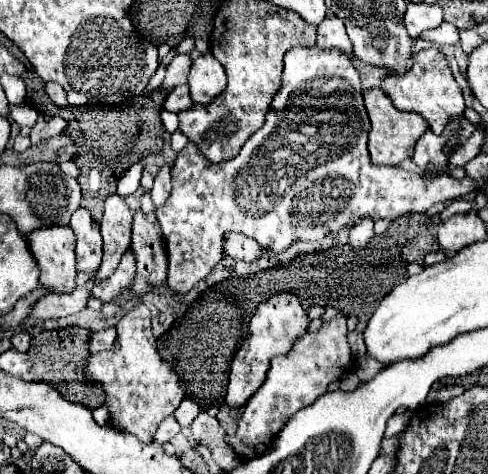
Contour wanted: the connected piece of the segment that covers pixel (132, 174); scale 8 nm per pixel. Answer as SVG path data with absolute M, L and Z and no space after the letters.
M134 164L130 166L122 178L118 180L118 190L116 194L120 194L120 198L128 198L130 194L134 194L140 188L140 178L142 178L142 164Z

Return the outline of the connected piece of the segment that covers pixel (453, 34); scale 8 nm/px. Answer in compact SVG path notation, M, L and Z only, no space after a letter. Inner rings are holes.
M444 22L442 26L424 32L420 38L430 40L430 42L438 42L438 44L456 44L458 42L458 28Z

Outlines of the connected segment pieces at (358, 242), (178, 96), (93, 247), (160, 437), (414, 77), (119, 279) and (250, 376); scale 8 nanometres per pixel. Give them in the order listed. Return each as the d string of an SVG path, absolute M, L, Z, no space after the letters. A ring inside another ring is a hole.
M362 218L356 226L352 226L352 230L350 230L350 242L352 242L352 246L364 246L364 244L368 244L372 240L372 236L374 236L372 226L374 226L372 218Z
M188 84L172 90L164 102L164 110L168 110L168 112L184 112L184 110L190 110L190 106L194 106L194 102L190 98Z
M80 208L72 214L70 220L70 228L76 234L76 268L78 272L86 272L86 274L96 274L96 270L100 268L102 262L102 236L100 236L100 228L98 224L90 218L88 210Z
M168 416L168 418L160 424L160 428L158 428L154 440L160 442L160 444L164 444L164 442L168 442L170 438L174 438L178 432L180 432L180 424L176 422L174 416Z
M436 48L422 50L422 52L414 54L412 60L414 60L414 66L406 74L386 76L382 80L382 90L392 98L394 106L398 110L410 110L410 112L414 110L414 112L418 112L420 116L424 116L428 120L434 134L442 134L444 126L452 118L464 116L466 104L464 104L462 90L456 84L450 68L446 64L446 58Z
M126 252L126 256L122 256L116 272L108 278L108 280L102 280L98 282L94 288L92 288L92 296L94 298L100 298L104 302L112 302L116 300L134 280L134 274L136 274L136 262L134 262L133 252Z
M274 294L264 304L258 304L258 310L248 324L248 336L244 338L244 342L240 344L238 352L232 358L226 388L226 404L232 408L244 406L248 398L262 386L266 372L270 368L270 358L274 354L286 354L292 342L300 334L304 334L306 328L308 328L308 316L294 294Z

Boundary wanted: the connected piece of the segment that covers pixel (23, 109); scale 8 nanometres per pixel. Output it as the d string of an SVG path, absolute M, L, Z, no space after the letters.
M12 106L10 114L14 116L18 126L34 126L38 120L38 112L32 106Z

